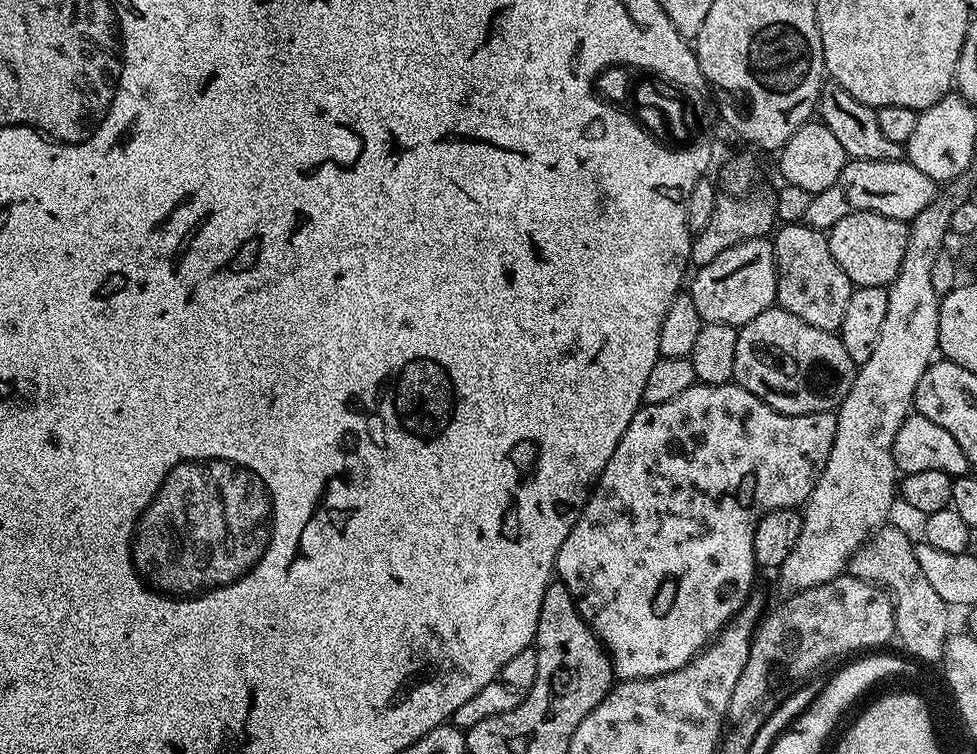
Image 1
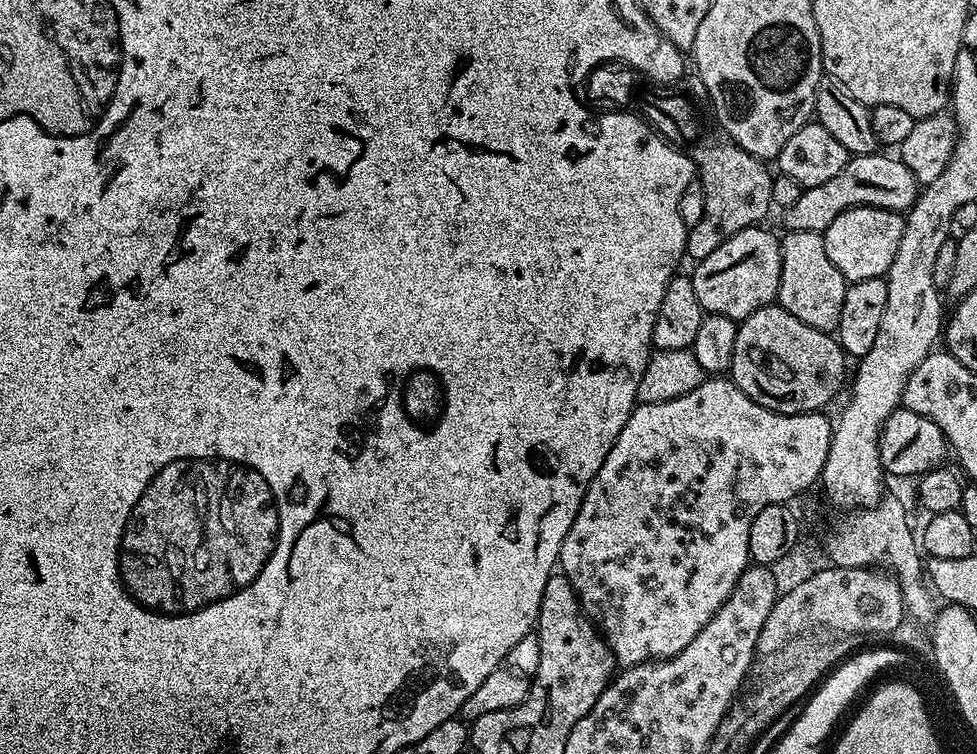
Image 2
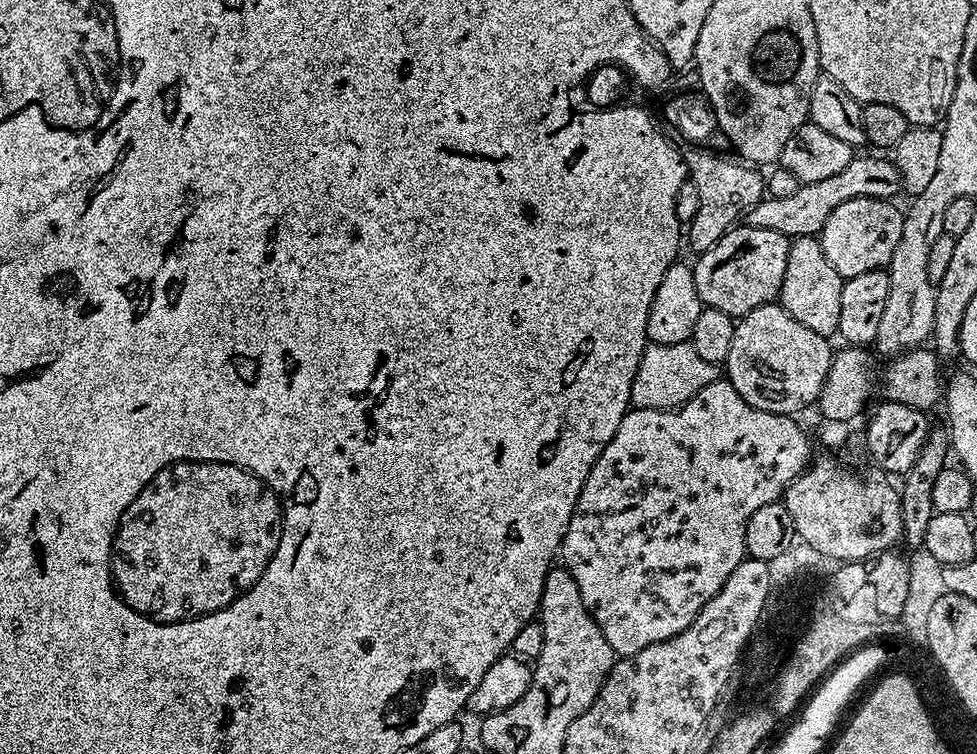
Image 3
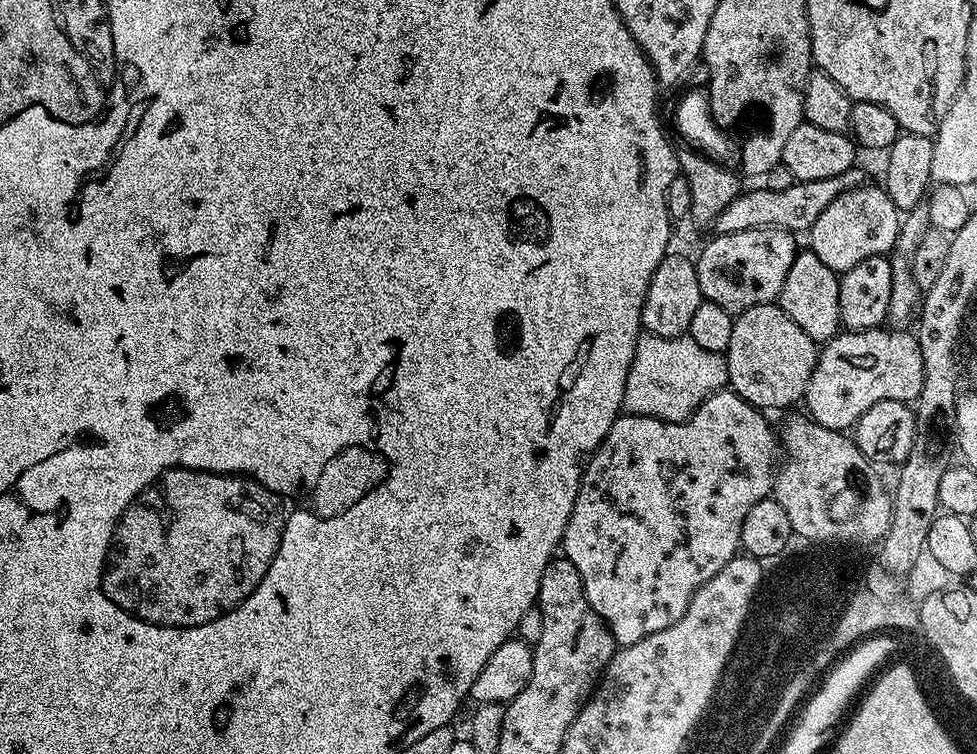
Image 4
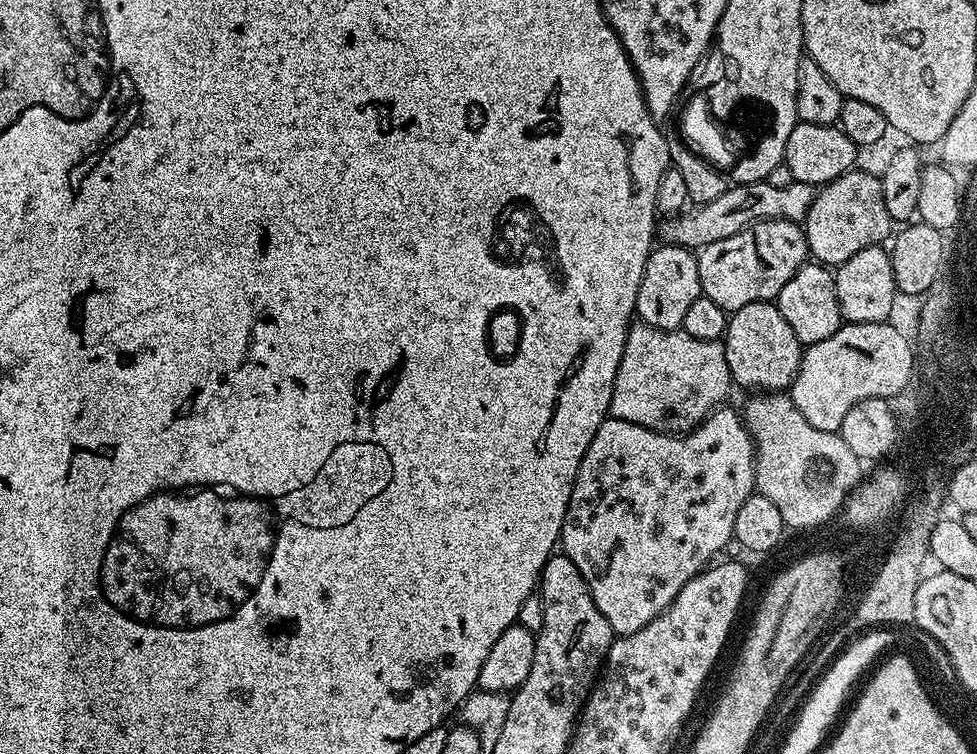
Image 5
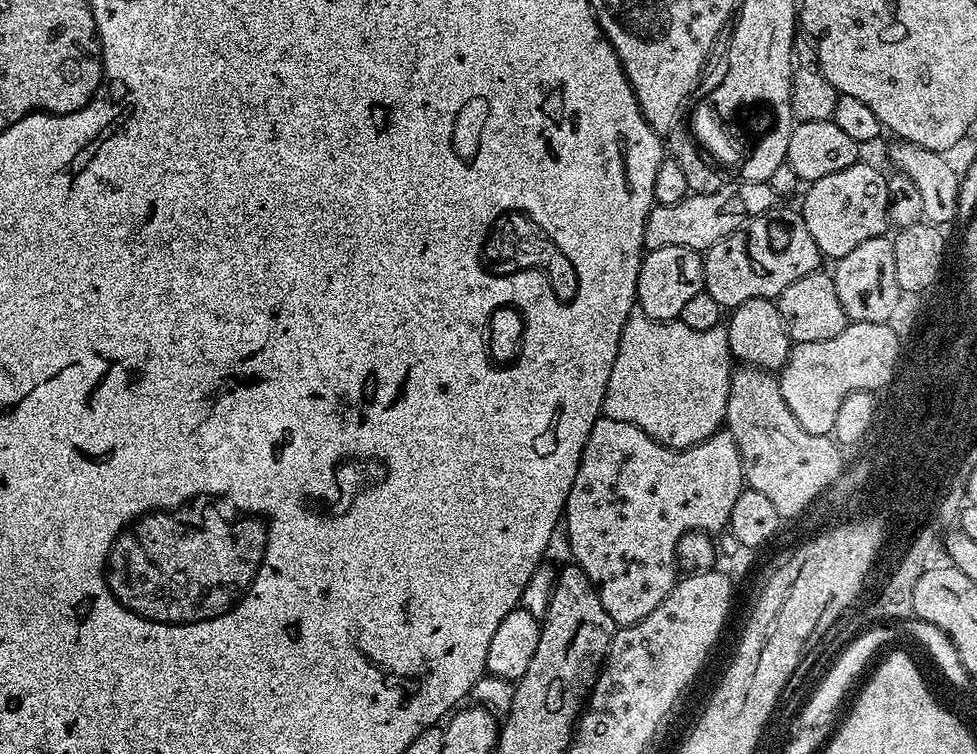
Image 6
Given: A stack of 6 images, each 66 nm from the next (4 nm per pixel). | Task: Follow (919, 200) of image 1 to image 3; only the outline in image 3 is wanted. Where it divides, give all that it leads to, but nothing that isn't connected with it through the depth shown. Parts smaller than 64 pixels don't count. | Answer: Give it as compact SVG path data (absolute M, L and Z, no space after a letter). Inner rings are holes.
M857 155L846 166L846 170L834 174L834 178L826 178L822 182L801 184L794 194L786 198L768 196L752 207L746 214L749 228L765 228L789 238L798 236L819 237L822 226L826 226L826 218L834 214L834 206L842 206L842 202L850 202L850 198L878 198L892 200L901 195L900 171L891 159L879 160L876 156Z

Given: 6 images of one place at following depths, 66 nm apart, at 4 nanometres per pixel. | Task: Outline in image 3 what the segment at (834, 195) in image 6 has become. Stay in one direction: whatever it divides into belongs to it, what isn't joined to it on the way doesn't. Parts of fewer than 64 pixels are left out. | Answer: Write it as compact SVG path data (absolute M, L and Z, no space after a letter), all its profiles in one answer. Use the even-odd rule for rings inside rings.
M850 198L850 202L834 206L834 214L826 218L826 226L822 226L818 237L822 254L826 254L826 262L845 280L854 278L854 274L866 274L866 270L887 269L894 246L902 238L904 221L904 212L894 205L892 200Z

